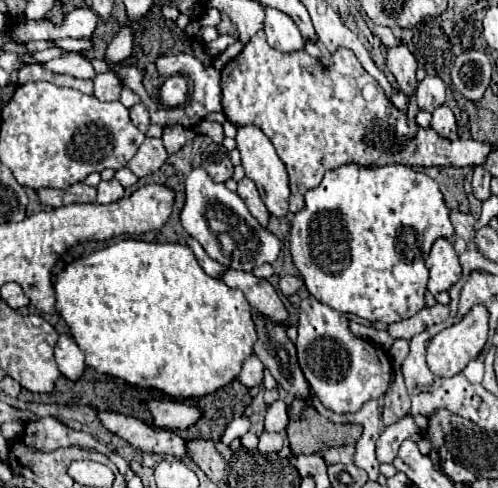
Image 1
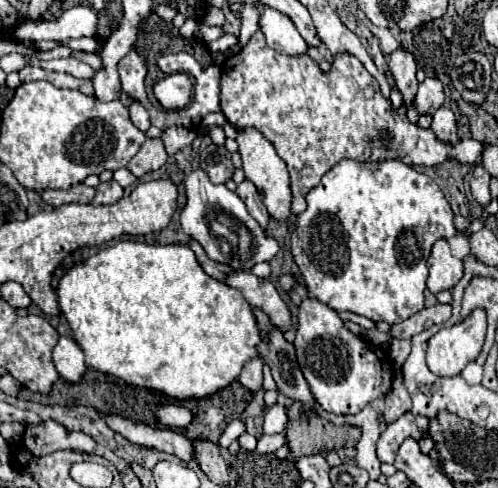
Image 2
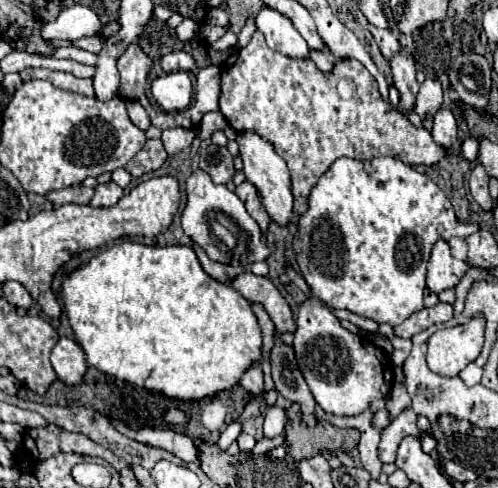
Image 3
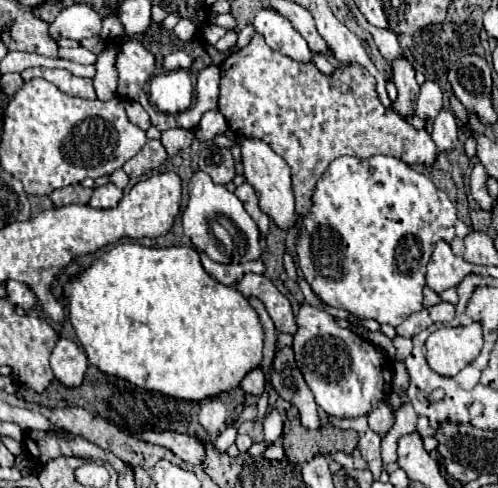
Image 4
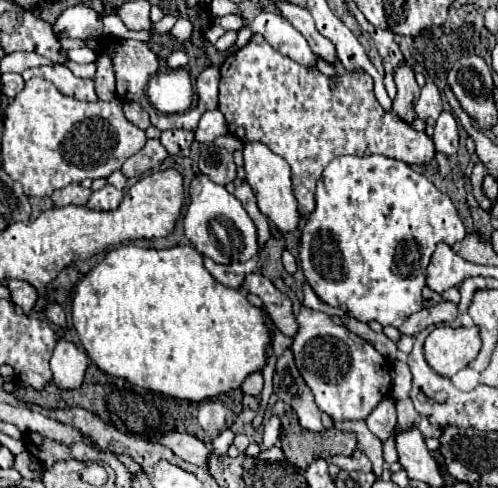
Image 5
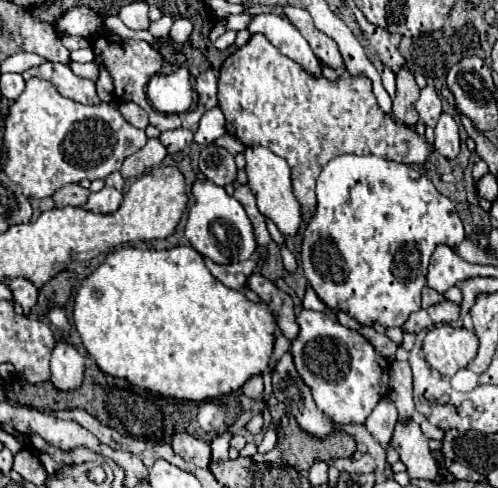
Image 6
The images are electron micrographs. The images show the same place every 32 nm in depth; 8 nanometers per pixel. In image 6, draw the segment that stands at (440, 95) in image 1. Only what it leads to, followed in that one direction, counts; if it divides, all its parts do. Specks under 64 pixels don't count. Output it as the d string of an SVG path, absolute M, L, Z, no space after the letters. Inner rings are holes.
M426 86L420 90L420 98L416 102L416 110L420 114L420 120L426 124L426 126L436 126L436 120L440 118L442 114L442 102L440 102L440 96L436 94L436 90L432 86Z

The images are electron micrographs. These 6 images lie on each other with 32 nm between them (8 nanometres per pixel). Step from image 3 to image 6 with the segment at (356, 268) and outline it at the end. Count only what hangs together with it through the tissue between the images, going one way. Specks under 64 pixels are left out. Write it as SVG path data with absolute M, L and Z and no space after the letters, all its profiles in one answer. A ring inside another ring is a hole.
M354 154L336 156L336 172L320 172L316 194L318 206L302 242L302 264L310 286L326 306L344 310L362 326L402 326L412 312L420 310L420 290L426 284L428 260L434 248L438 244L454 248L464 240L464 228L454 204L410 166Z

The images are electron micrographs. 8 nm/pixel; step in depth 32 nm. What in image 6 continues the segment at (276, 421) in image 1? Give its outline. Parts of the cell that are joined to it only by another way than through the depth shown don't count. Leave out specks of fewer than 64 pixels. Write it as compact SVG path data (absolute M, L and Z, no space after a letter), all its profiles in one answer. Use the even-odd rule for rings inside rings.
M272 422L270 428L264 432L264 440L258 444L258 452L260 454L270 452L276 446L276 426L278 426L278 422Z

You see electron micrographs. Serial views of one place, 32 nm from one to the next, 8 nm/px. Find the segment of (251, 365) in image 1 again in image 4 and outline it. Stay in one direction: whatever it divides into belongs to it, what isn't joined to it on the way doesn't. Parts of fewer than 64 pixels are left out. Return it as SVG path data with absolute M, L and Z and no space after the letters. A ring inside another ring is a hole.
M260 368L252 370L246 374L246 378L242 380L240 388L246 392L246 394L254 394L254 396L260 396L262 390L264 390L264 374Z

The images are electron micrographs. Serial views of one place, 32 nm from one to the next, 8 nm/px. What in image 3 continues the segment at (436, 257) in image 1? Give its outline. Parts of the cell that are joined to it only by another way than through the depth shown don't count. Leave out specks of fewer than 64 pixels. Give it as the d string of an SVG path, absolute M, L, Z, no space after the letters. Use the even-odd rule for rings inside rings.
M438 240L428 260L426 286L432 292L440 294L446 288L454 288L462 280L464 272L468 272L468 262L454 258L450 254L450 246L446 244L446 240Z

